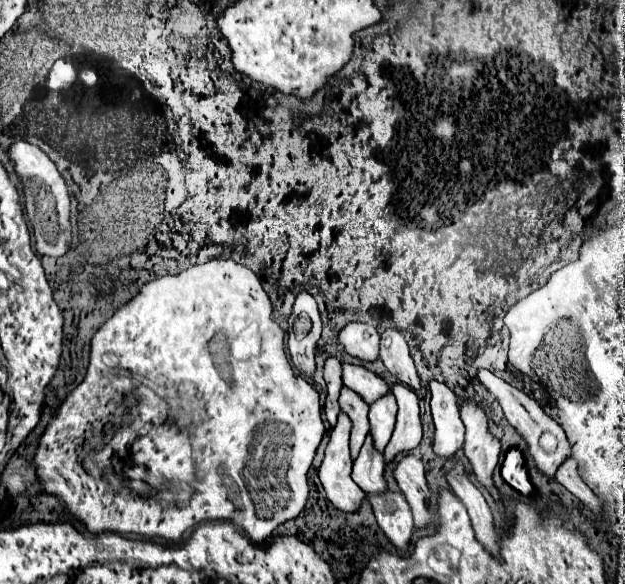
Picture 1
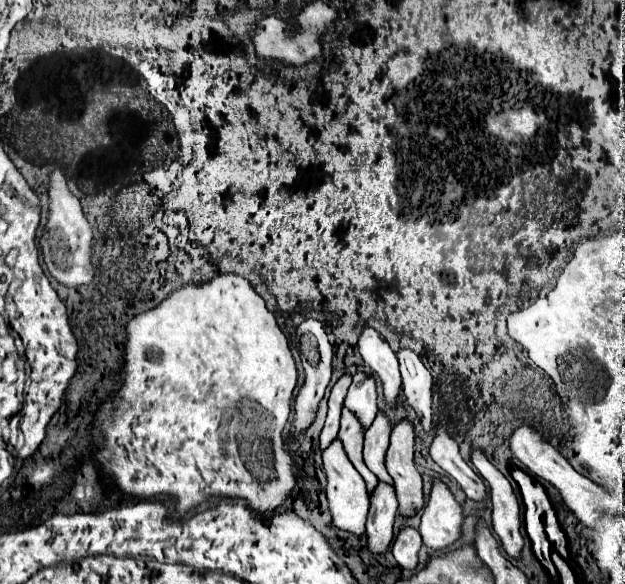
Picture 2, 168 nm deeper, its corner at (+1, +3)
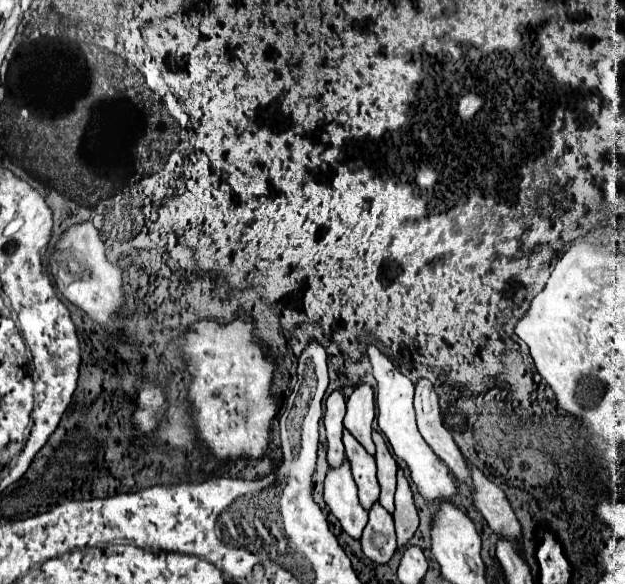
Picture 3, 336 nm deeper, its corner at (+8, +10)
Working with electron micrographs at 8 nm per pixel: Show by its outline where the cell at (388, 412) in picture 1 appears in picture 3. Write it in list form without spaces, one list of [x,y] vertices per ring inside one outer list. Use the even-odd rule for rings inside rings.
[[[373,431],[373,443],[375,443],[375,461],[377,461],[377,479],[381,485],[381,505],[393,513],[393,493],[395,493],[395,473],[397,473],[397,461],[387,449],[385,439],[381,433]]]

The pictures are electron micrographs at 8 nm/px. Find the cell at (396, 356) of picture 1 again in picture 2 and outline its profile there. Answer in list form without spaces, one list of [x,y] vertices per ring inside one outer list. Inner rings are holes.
[[[400,350],[400,372],[404,380],[404,396],[408,404],[414,408],[414,412],[420,418],[420,424],[424,432],[430,432],[434,428],[434,414],[432,414],[432,374],[422,364],[420,356],[412,350]]]

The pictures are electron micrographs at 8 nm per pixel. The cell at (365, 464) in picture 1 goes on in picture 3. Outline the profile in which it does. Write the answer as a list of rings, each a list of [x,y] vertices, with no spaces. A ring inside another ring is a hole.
[[[379,501],[373,509],[369,509],[369,523],[363,529],[361,547],[363,553],[375,563],[387,563],[397,549],[393,517]]]

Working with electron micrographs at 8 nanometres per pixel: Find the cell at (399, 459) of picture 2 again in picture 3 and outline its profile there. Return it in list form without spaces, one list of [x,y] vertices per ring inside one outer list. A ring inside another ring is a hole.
[[[399,467],[399,473],[397,473],[393,519],[395,519],[395,531],[397,531],[399,547],[407,545],[409,539],[413,537],[413,533],[419,527],[419,515],[417,515],[417,507],[415,507],[415,501],[413,501],[413,491],[411,491],[409,479],[405,477],[403,467]]]

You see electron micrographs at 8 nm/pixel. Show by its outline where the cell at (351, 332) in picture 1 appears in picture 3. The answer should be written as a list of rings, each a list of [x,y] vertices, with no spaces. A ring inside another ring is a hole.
[[[375,341],[367,345],[367,355],[373,365],[373,377],[377,379],[375,405],[377,405],[379,429],[385,433],[395,457],[407,463],[411,471],[411,481],[415,481],[415,485],[419,487],[419,493],[429,501],[449,499],[451,495],[455,495],[455,483],[449,477],[449,469],[445,463],[441,463],[441,459],[431,451],[431,447],[417,433],[415,413],[413,413],[413,381],[397,371],[397,367],[389,361],[389,357],[377,349]]]

